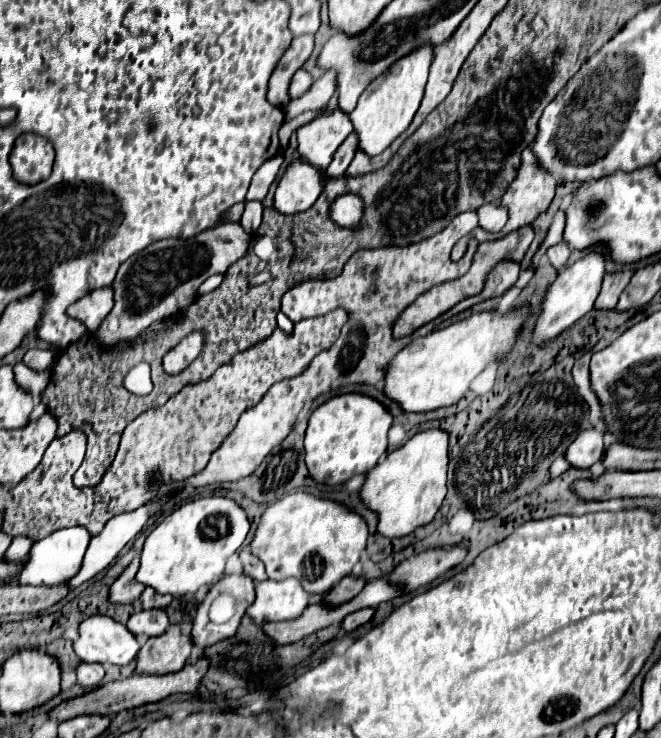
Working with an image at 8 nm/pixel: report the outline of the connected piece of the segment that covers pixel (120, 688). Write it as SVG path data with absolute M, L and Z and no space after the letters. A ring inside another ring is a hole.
M200 656L196 664L188 664L184 666L180 672L176 674L166 674L166 676L130 676L126 680L118 680L118 682L108 682L104 686L98 686L90 692L84 692L76 698L64 700L58 706L54 706L48 712L48 718L52 722L62 722L62 720L70 720L74 716L82 716L82 714L100 714L100 716L112 716L118 714L120 710L128 710L128 708L138 708L144 706L148 702L160 702L172 694L178 692L196 692L200 686L202 676L208 670L208 658Z

